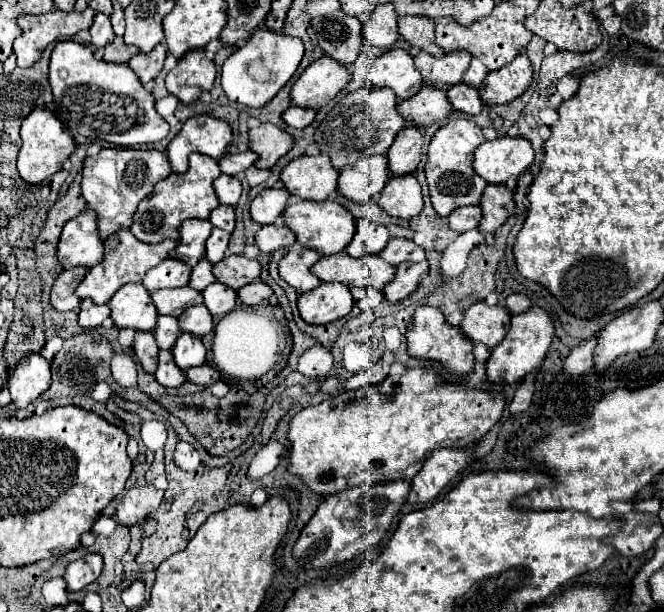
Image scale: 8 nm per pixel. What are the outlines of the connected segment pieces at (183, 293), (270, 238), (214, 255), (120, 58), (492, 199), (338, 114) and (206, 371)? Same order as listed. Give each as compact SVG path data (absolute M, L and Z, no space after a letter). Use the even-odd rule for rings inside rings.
M191 286L185 288L161 288L151 294L159 314L169 314L169 316L179 316L185 308L203 304L203 296L197 290L191 290Z
M265 224L257 234L255 234L255 244L259 246L261 252L273 252L283 246L291 246L297 242L297 236L293 230L287 230L287 226L275 226L275 224Z
M213 228L211 236L207 238L207 260L211 264L217 264L219 260L223 260L227 256L227 244L229 244L231 234L227 234L225 230Z
M115 38L109 46L105 46L103 60L105 60L105 62L121 62L121 64L125 64L125 62L127 62L129 58L133 58L135 54L139 54L139 48L125 44L123 38Z
M489 184L481 196L479 206L483 210L479 228L485 232L495 232L507 222L507 218L515 214L513 190L509 190L507 184Z
M359 88L343 96L335 108L319 122L315 130L315 142L321 146L333 166L341 170L343 166L353 166L359 158L373 154L385 154L393 144L397 132L405 126L403 116L397 112L397 98L393 90L387 88Z
M201 364L201 366L189 368L189 370L185 370L185 376L187 376L189 382L199 384L199 386L209 386L209 384L213 384L213 382L217 382L221 378L219 372L209 364Z

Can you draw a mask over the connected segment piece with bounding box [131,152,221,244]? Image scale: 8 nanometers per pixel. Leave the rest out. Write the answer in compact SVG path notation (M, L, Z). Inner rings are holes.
M191 154L189 156L189 170L185 174L169 174L165 180L161 180L155 186L155 192L147 198L143 198L137 206L131 232L137 240L143 240L147 244L157 244L165 238L179 240L179 228L181 222L187 218L209 218L211 210L219 206L219 198L213 190L213 180L221 174L217 162L213 158L207 158L203 154Z

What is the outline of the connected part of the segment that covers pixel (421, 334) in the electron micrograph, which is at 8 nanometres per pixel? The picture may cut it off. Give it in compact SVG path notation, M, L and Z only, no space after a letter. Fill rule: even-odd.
M419 306L413 316L413 328L407 332L407 346L409 354L415 358L431 358L445 364L455 374L467 374L473 364L473 342L467 340L463 332L459 332L459 326L451 326L445 318L445 314L439 308L433 306Z

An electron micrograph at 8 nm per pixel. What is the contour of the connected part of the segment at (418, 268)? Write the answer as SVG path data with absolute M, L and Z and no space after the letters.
M423 260L419 264L413 264L413 262L399 264L395 278L383 288L385 298L393 304L407 298L411 292L417 290L419 282L427 276L427 272L429 272L429 262L427 260Z

